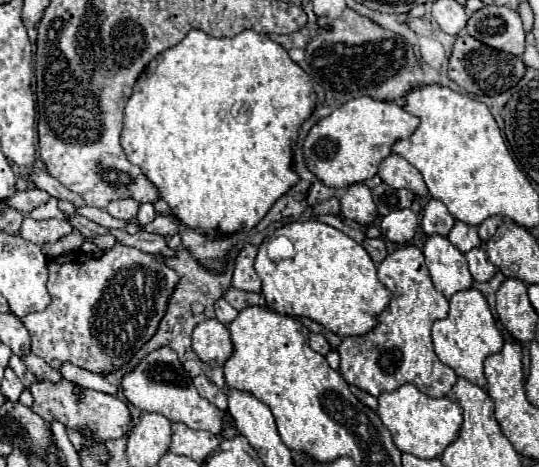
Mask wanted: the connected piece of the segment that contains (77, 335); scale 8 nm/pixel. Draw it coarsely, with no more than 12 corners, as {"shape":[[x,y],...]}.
{"shape":[[124,243],[48,261],[22,319],[56,371],[128,365],[180,281]]}

